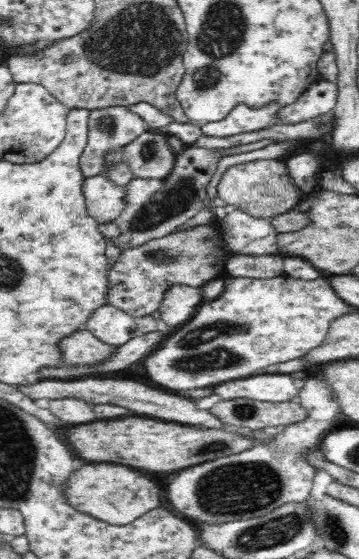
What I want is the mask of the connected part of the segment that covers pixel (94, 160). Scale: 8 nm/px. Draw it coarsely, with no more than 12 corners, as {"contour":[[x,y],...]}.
{"contour":[[129,107],[90,110],[84,178],[151,128]]}

